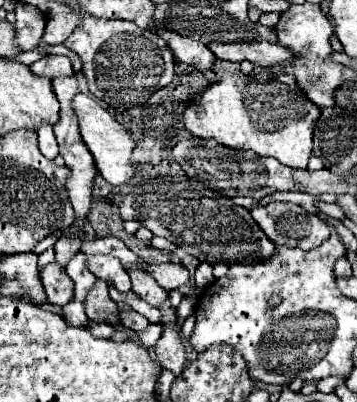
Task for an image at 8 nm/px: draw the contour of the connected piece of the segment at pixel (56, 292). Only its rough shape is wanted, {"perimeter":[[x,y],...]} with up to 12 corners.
{"perimeter":[[46,265],[42,285],[48,303],[66,305],[74,297],[74,283],[58,267]]}

